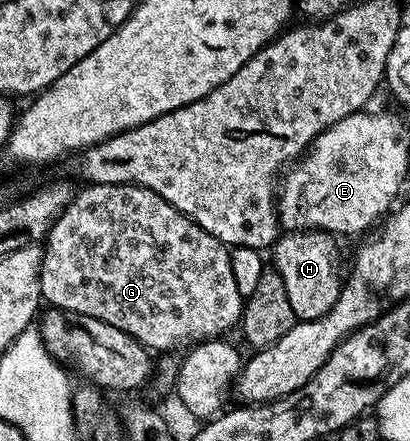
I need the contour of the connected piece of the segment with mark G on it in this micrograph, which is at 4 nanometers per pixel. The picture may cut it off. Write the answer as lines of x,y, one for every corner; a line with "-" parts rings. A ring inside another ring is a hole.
94,184
86,187
72,197
71,203
64,208
61,216
51,226
45,239
43,250
43,263
39,269
39,293
42,301
48,307
56,310
66,310
72,316
84,314
93,316
97,320
105,320
105,324
113,324
113,328
121,328
121,332
129,332
142,346
152,352
171,352
174,346
182,342
186,344
198,344
213,338
226,335
226,330
231,325
238,323
243,316
243,303
245,297
237,290
237,283
233,278
233,268
230,266
231,250
218,242
205,228
201,228
189,216
177,212
173,204
161,200
157,192
149,192
149,188
140,186
96,186

